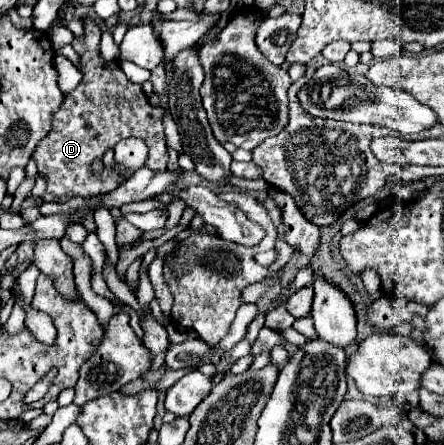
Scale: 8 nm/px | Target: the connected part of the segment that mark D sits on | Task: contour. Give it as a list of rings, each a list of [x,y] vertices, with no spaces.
[[[85,20],[85,38],[75,38],[71,44],[73,50],[79,54],[83,80],[73,92],[65,96],[59,110],[53,114],[53,124],[47,138],[41,144],[37,144],[33,152],[33,160],[39,168],[39,174],[47,176],[47,190],[57,198],[71,198],[75,194],[93,196],[117,188],[119,180],[109,170],[105,170],[101,176],[93,176],[89,166],[93,158],[101,158],[109,146],[115,146],[119,140],[129,136],[145,138],[149,146],[147,168],[167,168],[167,146],[161,124],[163,110],[153,108],[149,104],[141,86],[129,82],[117,62],[107,64],[99,56],[99,38],[99,26],[91,20]]]

